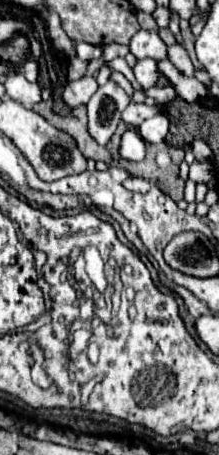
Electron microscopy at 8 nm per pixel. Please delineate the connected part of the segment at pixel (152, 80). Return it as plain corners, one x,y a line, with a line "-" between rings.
144,58
144,60
138,60
136,66
134,66
134,76
136,80
144,86
144,88
150,88
156,84
160,72
158,72
158,66
152,58

